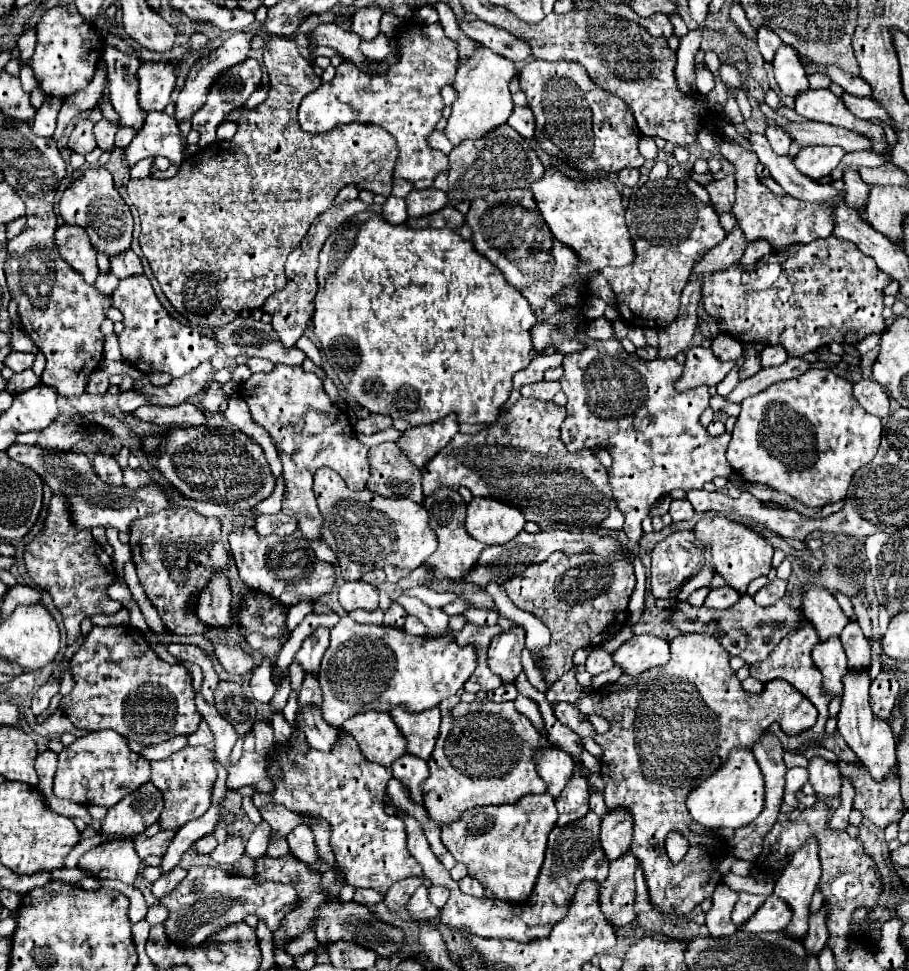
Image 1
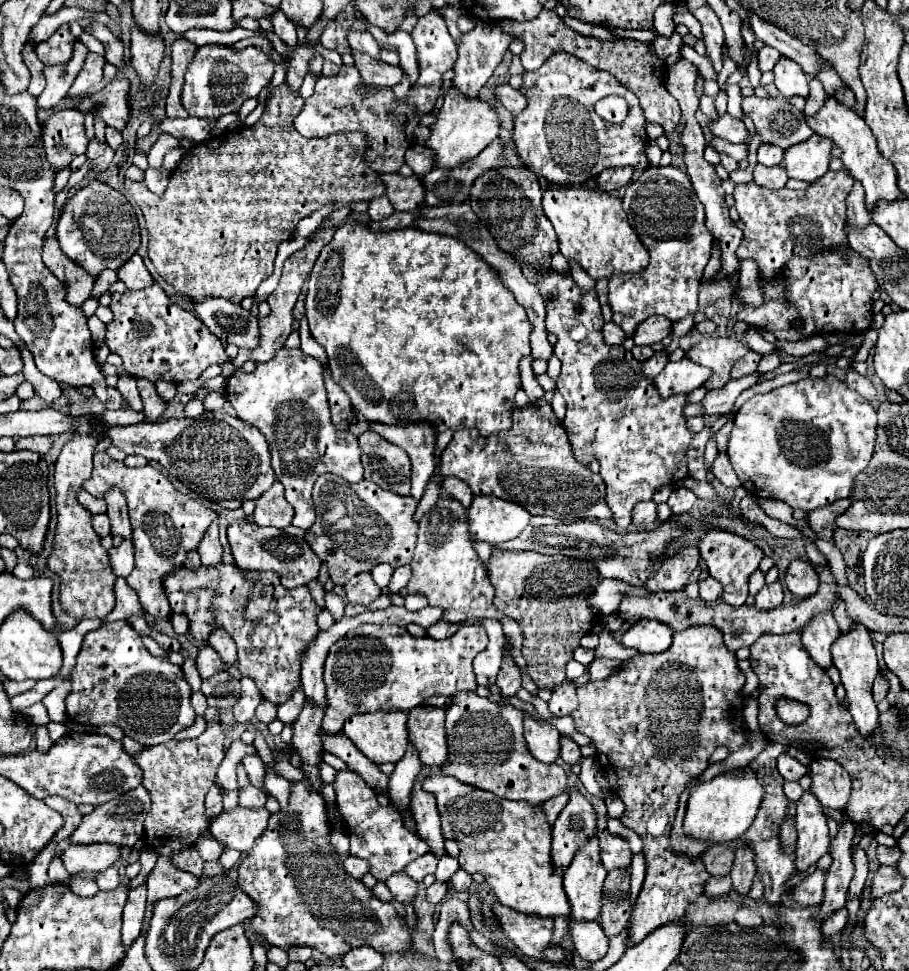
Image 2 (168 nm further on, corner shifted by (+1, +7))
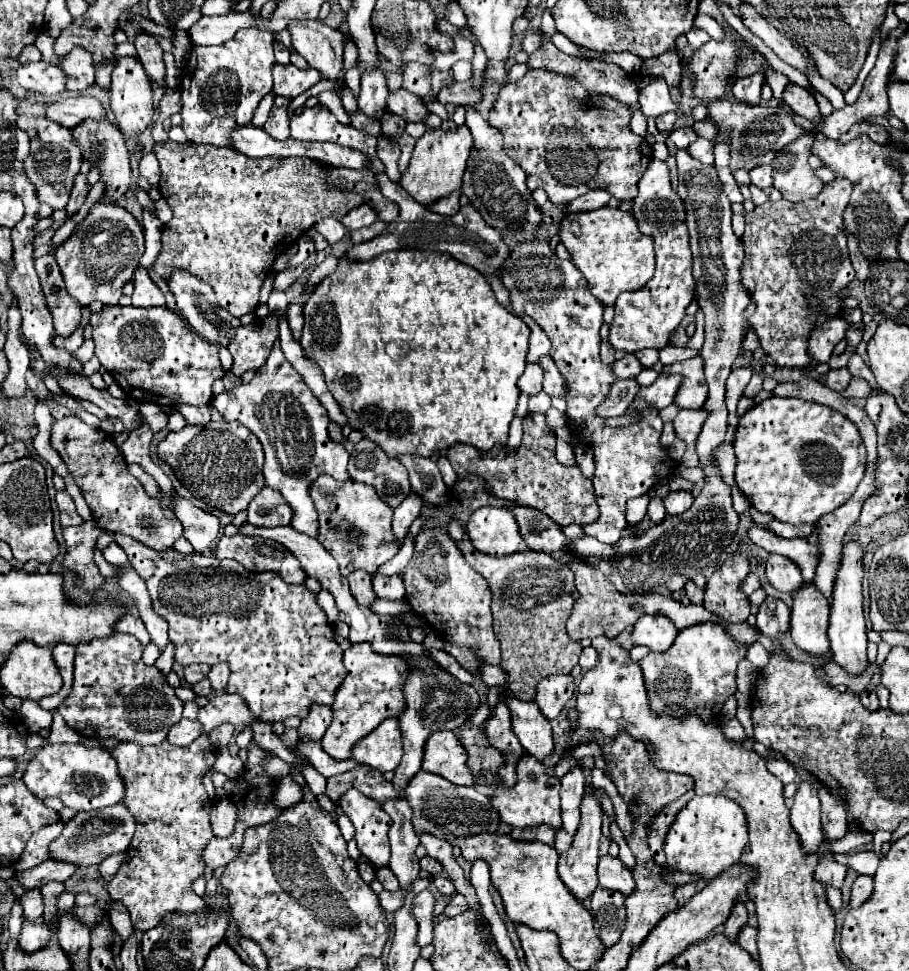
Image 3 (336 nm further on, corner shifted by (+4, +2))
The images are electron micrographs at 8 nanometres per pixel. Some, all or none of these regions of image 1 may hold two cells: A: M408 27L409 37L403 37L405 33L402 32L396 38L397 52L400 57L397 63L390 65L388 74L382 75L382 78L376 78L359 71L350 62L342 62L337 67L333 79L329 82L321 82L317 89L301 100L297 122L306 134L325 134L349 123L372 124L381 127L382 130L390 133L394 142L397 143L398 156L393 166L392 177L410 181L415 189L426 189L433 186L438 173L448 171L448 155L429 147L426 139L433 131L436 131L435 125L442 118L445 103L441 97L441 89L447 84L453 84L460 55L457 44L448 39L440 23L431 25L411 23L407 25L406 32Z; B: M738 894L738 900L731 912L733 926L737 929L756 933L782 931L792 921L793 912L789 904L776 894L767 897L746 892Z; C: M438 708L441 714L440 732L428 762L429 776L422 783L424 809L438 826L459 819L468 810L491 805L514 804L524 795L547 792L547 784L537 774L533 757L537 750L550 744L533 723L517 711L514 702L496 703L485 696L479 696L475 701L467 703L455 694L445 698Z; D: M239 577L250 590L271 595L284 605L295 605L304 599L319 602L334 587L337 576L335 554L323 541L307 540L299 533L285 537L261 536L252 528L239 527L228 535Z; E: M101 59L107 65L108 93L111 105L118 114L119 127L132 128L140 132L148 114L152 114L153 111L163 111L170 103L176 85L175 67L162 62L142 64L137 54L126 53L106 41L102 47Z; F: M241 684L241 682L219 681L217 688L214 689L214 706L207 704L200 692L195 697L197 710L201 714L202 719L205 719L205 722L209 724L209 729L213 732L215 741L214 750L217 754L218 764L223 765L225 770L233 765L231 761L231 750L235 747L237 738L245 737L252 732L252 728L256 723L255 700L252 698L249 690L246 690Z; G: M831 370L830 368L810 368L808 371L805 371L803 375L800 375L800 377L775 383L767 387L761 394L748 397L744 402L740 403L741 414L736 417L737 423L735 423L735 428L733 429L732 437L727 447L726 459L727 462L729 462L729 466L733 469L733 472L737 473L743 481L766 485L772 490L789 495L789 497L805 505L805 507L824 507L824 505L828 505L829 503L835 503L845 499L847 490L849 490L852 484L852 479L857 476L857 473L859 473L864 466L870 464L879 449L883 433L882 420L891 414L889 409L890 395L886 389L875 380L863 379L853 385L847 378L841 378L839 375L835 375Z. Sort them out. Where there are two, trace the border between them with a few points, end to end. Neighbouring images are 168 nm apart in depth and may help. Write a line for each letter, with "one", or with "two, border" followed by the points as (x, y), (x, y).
A: one
B: two, border (766, 897), (743, 925), (743, 928)
C: one
D: two, border (308, 540), (308, 546), (318, 558), (334, 565)
E: two, border (142, 64), (136, 71), (137, 106), (145, 116)
F: two, border (214, 705), (217, 712), (231, 725), (238, 736)
G: two, border (853, 385), (851, 387), (854, 398), (868, 412), (882, 419)

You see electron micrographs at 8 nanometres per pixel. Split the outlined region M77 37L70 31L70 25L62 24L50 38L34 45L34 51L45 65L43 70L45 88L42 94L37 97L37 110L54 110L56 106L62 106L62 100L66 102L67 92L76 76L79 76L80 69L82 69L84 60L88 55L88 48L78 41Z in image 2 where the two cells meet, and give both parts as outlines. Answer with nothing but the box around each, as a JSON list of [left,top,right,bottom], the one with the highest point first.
[[34,24,78,66],[37,41,88,110]]

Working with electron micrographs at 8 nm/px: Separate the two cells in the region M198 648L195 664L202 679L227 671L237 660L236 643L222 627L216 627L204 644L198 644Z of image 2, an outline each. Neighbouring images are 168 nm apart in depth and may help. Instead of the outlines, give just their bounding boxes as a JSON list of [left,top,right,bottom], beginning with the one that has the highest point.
[[206,627,237,668],[195,642,228,679]]

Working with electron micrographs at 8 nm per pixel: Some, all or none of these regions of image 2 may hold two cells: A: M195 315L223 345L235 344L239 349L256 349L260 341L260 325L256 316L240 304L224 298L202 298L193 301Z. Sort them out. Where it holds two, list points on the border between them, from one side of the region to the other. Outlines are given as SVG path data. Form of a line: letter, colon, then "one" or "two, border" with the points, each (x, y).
A: one

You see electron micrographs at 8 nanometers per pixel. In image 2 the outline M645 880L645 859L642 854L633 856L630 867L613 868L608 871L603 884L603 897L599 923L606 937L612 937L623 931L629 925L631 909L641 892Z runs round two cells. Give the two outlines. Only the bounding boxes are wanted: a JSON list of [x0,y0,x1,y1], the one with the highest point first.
[[629,854,645,906],[599,867,631,937]]

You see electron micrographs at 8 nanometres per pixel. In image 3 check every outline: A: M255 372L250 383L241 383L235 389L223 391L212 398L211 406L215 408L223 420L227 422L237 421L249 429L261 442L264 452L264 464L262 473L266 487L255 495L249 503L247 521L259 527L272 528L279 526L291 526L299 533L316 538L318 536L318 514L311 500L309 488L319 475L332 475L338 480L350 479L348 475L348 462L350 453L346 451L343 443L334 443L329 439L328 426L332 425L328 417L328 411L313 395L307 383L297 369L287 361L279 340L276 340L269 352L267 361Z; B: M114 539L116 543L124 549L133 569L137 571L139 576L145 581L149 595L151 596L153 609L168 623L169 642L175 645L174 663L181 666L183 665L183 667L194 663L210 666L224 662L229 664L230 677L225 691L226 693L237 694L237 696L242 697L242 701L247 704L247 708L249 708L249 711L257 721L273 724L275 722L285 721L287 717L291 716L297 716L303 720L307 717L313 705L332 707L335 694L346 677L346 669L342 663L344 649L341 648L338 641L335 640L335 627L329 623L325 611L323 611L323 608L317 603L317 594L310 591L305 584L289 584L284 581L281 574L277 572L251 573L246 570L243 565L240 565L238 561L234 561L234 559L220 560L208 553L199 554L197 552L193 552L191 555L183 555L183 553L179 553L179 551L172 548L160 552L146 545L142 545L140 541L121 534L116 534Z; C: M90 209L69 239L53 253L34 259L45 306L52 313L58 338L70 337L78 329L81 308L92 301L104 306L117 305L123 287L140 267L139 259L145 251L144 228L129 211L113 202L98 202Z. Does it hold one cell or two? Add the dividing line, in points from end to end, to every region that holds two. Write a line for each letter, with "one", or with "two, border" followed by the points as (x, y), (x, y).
A: two, border (266, 486), (268, 485), (278, 491), (292, 508), (293, 513), (290, 525)
B: one
C: two, border (53, 253), (66, 292), (82, 306)

